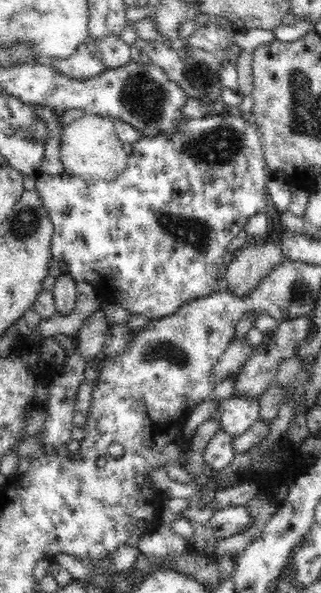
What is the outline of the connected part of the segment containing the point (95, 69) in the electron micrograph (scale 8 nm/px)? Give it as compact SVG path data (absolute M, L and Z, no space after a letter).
M81 43L68 58L47 58L45 61L55 71L71 79L78 80L99 75L107 69L107 67L100 63L99 59L92 56L92 53L90 53L85 43Z

